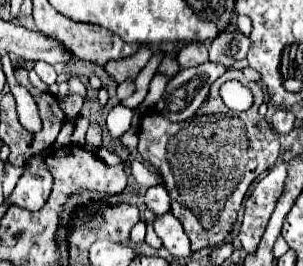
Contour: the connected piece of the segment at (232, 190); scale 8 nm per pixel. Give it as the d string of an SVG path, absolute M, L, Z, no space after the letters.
M233 68L215 84L225 84L227 80L237 80L253 92L251 110L229 110L217 92L209 94L203 106L189 120L173 124L155 110L149 110L139 126L137 150L163 178L163 186L171 196L171 212L183 224L191 240L191 250L217 246L227 238L249 184L259 174L271 170L279 156L277 136L269 122L257 112L265 100L263 88L257 82L245 80L243 72Z

